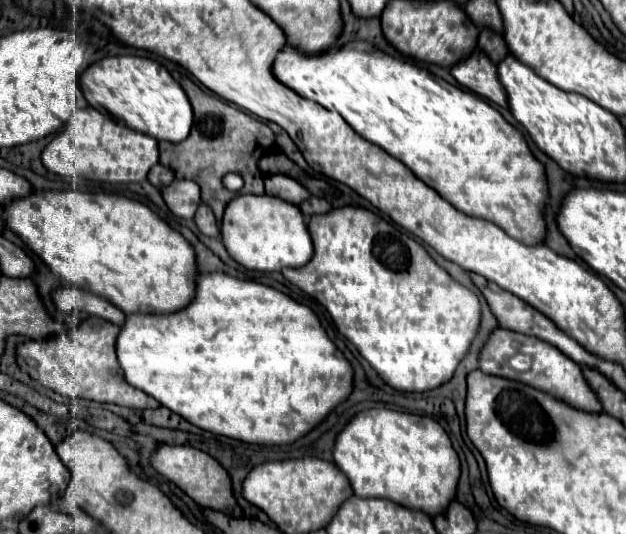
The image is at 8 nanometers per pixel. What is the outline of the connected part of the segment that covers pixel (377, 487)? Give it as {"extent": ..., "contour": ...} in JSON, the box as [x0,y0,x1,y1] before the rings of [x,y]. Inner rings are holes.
{"extent":[332,409,458,515],"contour":[[[392,409],[360,411],[336,435],[332,455],[358,497],[388,497],[432,515],[440,513],[456,495],[458,455],[446,431],[428,415]]]}

